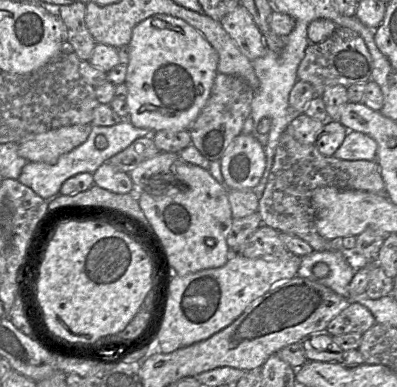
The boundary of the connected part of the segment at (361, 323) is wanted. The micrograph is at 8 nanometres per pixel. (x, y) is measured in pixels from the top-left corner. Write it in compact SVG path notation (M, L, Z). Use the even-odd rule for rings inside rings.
M351 302L329 322L326 332L331 336L348 333L363 334L375 324L375 317L369 309L357 302Z

